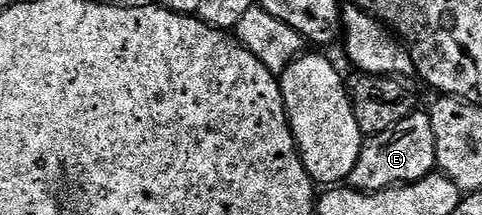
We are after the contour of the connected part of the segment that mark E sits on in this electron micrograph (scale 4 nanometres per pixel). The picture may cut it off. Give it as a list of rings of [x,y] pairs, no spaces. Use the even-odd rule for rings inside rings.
[[[413,110],[394,126],[369,135],[360,148],[354,170],[350,170],[347,187],[357,192],[380,192],[397,184],[412,184],[433,175],[436,168],[436,147],[431,115],[427,111]]]

